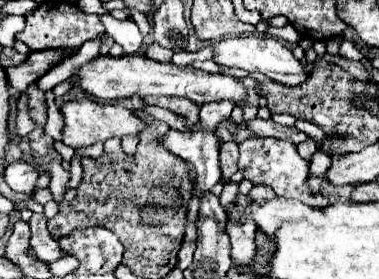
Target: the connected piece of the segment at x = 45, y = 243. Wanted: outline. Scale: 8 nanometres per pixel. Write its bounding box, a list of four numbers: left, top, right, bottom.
[30,213,62,263]

